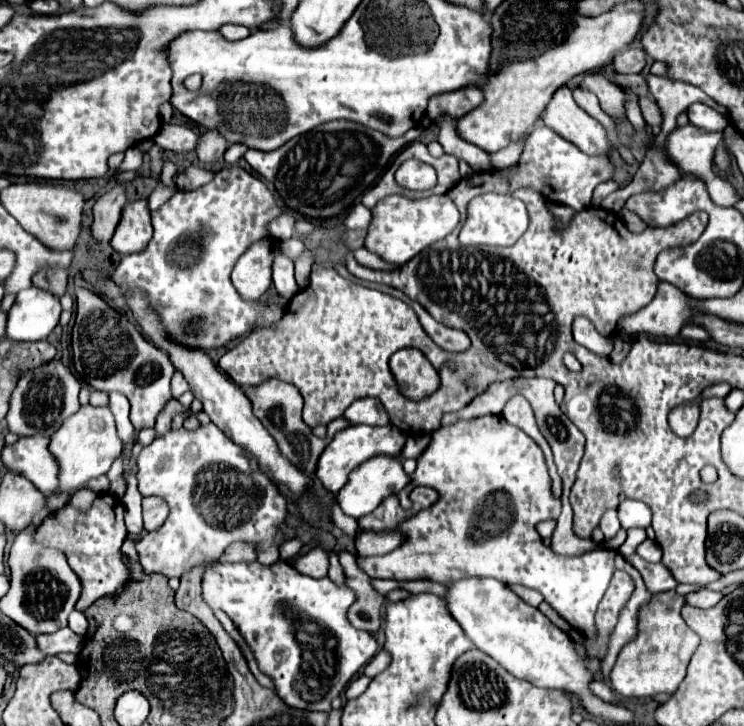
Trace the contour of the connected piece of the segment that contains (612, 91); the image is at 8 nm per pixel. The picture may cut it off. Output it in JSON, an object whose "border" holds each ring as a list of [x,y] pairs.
{"border":[[[590,73],[584,77],[582,85],[584,89],[590,89],[598,95],[602,109],[612,115],[612,117],[622,117],[624,115],[624,93],[620,87],[616,87],[614,83],[610,83],[604,75],[600,73]]]}

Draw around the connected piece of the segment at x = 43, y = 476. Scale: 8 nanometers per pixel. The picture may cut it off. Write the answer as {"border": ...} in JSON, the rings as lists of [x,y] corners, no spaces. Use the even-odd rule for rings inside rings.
{"border":[[[42,435],[20,437],[14,445],[4,447],[2,461],[10,471],[24,473],[44,495],[58,489],[60,465],[48,449],[50,439]]]}

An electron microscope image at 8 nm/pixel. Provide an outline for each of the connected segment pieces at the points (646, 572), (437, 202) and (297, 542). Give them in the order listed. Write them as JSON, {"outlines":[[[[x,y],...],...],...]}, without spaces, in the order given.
{"outlines":[[[[636,553],[630,555],[626,561],[632,563],[640,571],[640,575],[646,583],[646,589],[650,593],[662,593],[662,591],[676,589],[678,581],[672,577],[672,573],[668,573],[668,569],[664,569],[662,563],[648,563],[642,557],[638,557]]],[[[390,195],[372,207],[372,221],[364,247],[390,265],[404,265],[404,261],[410,261],[416,253],[452,233],[458,221],[460,213],[448,195],[432,195],[424,199]]],[[[298,537],[286,541],[286,543],[280,547],[280,559],[284,559],[284,561],[290,559],[292,555],[296,555],[296,553],[300,551],[300,547],[302,547],[302,539],[298,539]]]]}

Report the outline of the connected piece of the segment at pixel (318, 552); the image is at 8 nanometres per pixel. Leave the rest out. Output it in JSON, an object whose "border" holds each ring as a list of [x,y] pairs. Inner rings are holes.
{"border":[[[312,549],[308,555],[300,557],[296,563],[294,563],[294,569],[308,575],[308,577],[314,577],[314,579],[320,579],[320,577],[326,577],[328,575],[328,553],[324,549]]]}

